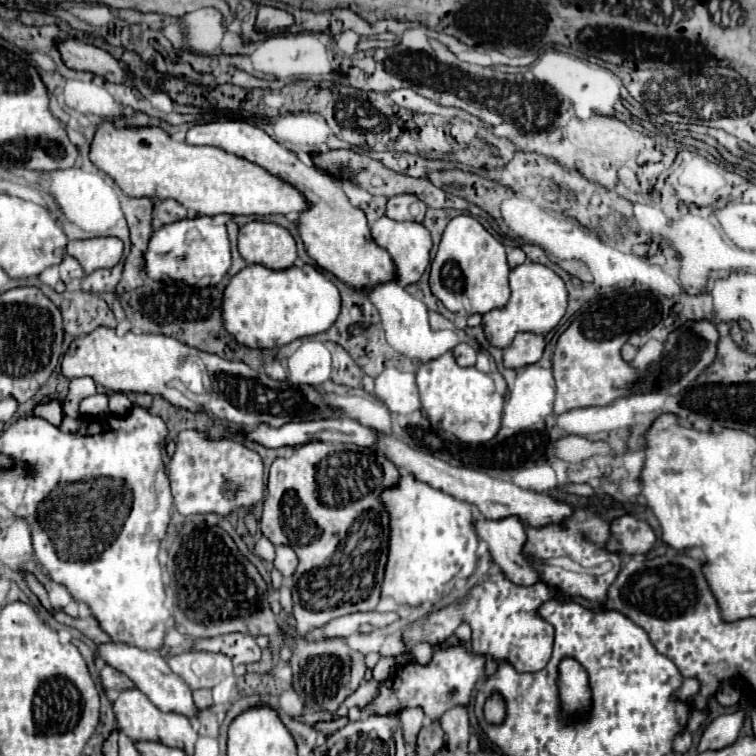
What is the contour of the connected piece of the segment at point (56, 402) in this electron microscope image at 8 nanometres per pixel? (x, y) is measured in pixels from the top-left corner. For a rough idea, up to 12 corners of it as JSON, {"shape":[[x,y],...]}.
{"shape":[[60,399],[38,403],[32,415],[60,425],[64,411]]}

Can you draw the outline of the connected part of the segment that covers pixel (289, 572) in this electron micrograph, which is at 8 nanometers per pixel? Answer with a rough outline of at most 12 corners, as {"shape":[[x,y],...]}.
{"shape":[[278,547],[274,567],[290,579],[298,557],[290,547]]}

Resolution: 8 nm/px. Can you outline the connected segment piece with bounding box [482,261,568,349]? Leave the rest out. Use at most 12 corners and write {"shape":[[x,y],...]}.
{"shape":[[526,261],[510,271],[510,301],[482,315],[494,347],[548,333],[568,307],[564,281]]}

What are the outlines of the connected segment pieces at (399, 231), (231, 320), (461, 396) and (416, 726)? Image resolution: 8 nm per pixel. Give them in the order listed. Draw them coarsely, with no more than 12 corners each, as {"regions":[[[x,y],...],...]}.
{"regions":[[[382,217],[372,239],[392,255],[396,283],[416,283],[430,265],[422,223]],[[248,265],[230,279],[224,327],[282,347],[338,319],[340,293],[312,265]],[[454,353],[420,363],[432,427],[464,443],[500,429],[504,397]],[[404,709],[398,717],[406,735],[416,735],[424,725],[420,709]]]}

